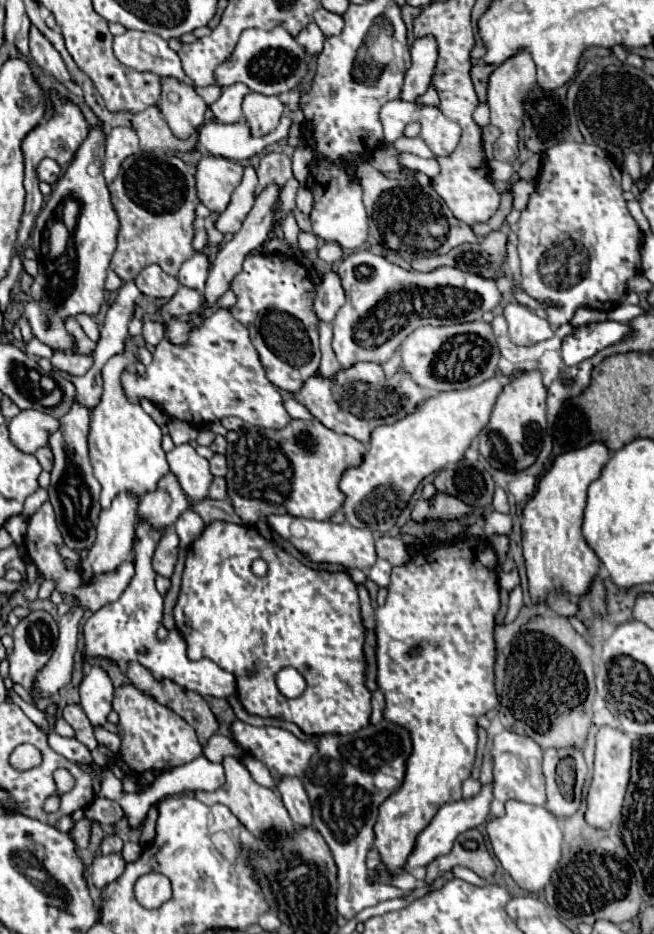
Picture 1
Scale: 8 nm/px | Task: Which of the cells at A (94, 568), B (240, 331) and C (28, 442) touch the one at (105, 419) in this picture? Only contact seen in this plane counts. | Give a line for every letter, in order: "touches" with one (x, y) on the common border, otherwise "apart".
A: touches (119, 493)
B: touches (124, 388)
C: apart

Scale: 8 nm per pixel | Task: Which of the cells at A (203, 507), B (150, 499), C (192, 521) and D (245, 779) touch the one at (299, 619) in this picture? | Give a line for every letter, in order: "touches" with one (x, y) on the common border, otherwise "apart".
A: touches (224, 521)
B: apart
C: touches (197, 537)
D: apart

